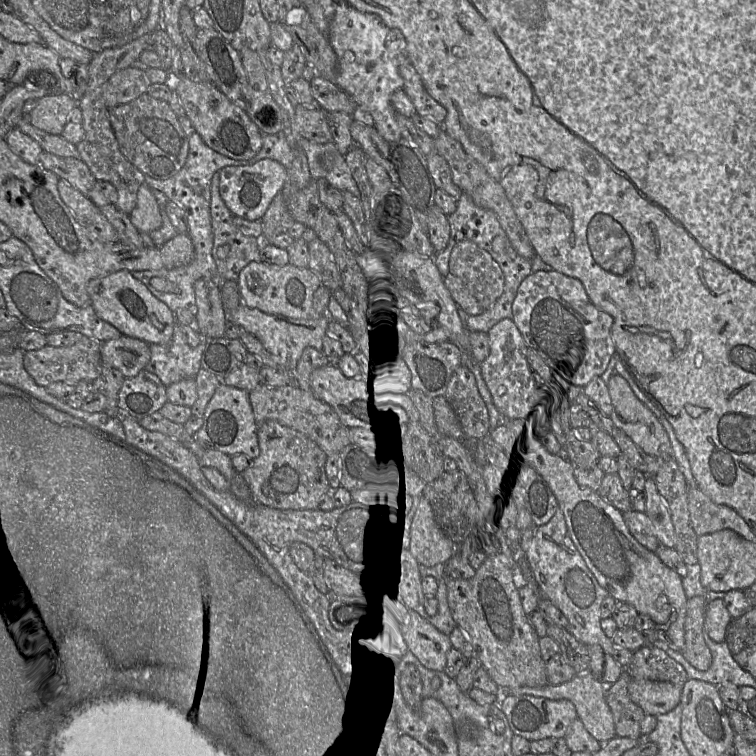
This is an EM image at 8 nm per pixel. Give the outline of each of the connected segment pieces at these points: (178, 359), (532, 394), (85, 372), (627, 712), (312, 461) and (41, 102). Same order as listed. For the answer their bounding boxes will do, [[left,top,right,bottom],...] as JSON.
[[144,323,206,385],[479,319,542,422],[24,336,102,388],[606,669,645,739],[241,421,331,510],[29,94,78,135]]

